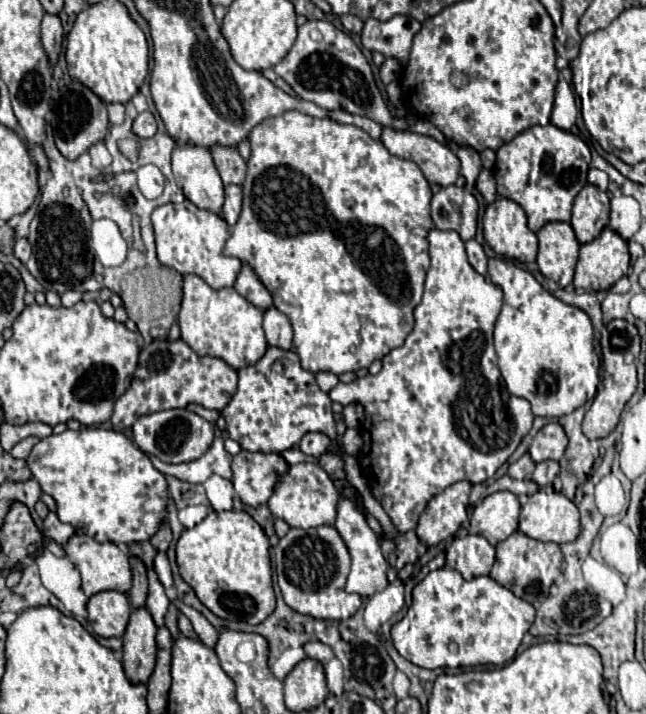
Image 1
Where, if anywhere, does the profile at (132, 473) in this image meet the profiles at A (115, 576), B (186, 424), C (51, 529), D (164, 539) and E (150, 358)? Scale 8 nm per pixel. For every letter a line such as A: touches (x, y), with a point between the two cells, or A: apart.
A: touches (95, 539)
B: touches (137, 445)
C: touches (65, 522)
D: touches (157, 528)
E: touches (116, 429)

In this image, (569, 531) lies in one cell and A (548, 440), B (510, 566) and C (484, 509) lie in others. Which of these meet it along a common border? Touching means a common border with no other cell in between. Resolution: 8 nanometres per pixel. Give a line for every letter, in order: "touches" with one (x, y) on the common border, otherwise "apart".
A: apart
B: touches (537, 539)
C: touches (518, 518)

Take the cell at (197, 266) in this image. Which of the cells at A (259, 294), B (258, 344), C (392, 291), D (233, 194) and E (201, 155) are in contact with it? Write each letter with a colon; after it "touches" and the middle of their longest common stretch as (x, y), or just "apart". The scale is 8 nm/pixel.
A: touches (237, 275)
B: touches (207, 283)
C: touches (230, 255)
D: touches (226, 222)
E: touches (203, 209)

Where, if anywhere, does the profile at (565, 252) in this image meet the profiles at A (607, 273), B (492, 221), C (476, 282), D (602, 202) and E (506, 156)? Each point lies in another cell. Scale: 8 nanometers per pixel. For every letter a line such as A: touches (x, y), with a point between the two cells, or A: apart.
A: touches (575, 265)
B: touches (538, 246)
C: apart
D: touches (574, 233)
E: touches (551, 221)

